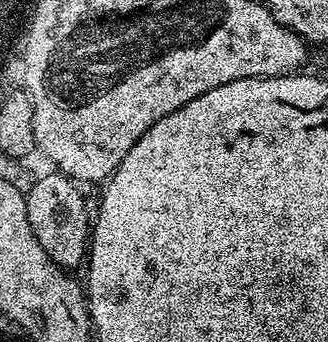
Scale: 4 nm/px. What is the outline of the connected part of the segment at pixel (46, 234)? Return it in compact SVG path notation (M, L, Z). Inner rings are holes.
M50 171L39 175L33 189L25 194L29 227L37 235L37 243L64 271L75 271L89 253L89 238L93 228L92 218L87 217L87 205L83 202L83 193L72 178L58 172ZM80 260L80 261L79 261Z

